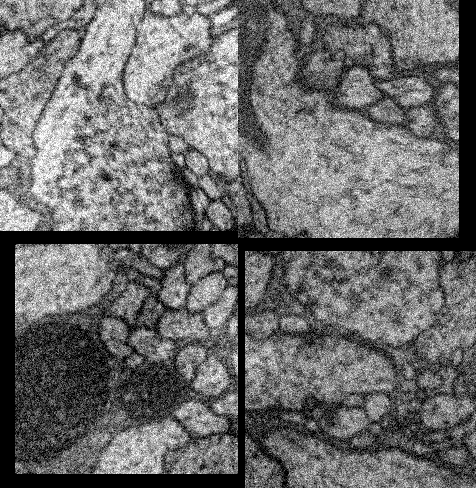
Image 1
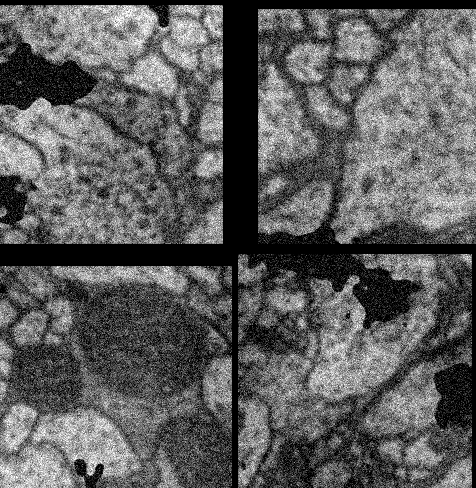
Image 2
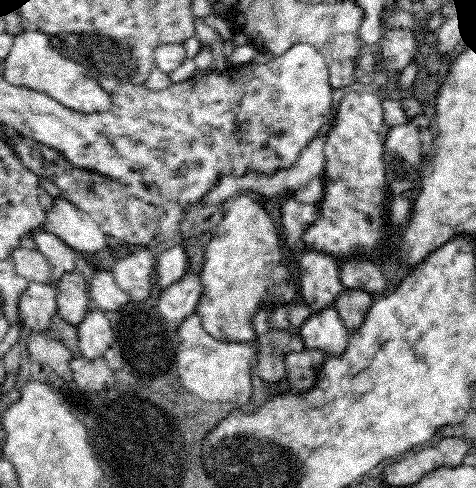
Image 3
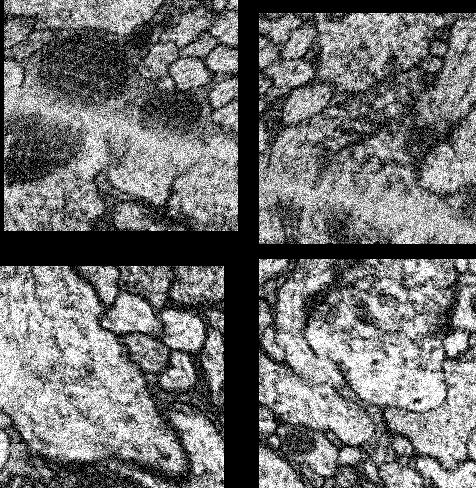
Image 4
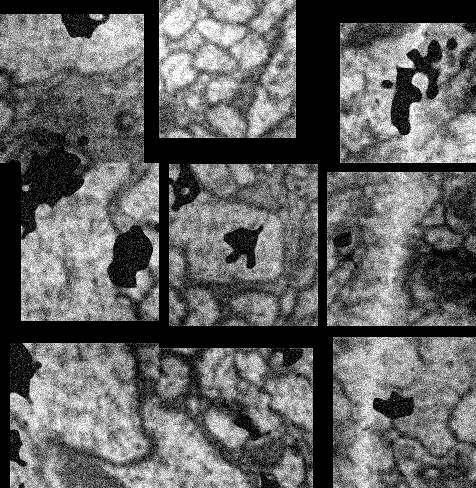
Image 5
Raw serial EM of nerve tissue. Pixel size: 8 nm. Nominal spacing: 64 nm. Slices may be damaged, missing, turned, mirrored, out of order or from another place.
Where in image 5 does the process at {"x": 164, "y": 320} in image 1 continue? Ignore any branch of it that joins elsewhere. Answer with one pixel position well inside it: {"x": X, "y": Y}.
{"x": 208, "y": 58}

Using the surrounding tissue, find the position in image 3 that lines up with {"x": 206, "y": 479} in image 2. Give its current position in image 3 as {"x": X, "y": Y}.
{"x": 275, "y": 459}

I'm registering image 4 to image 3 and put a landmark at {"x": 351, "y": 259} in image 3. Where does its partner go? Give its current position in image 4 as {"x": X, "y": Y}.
{"x": 192, "y": 370}

